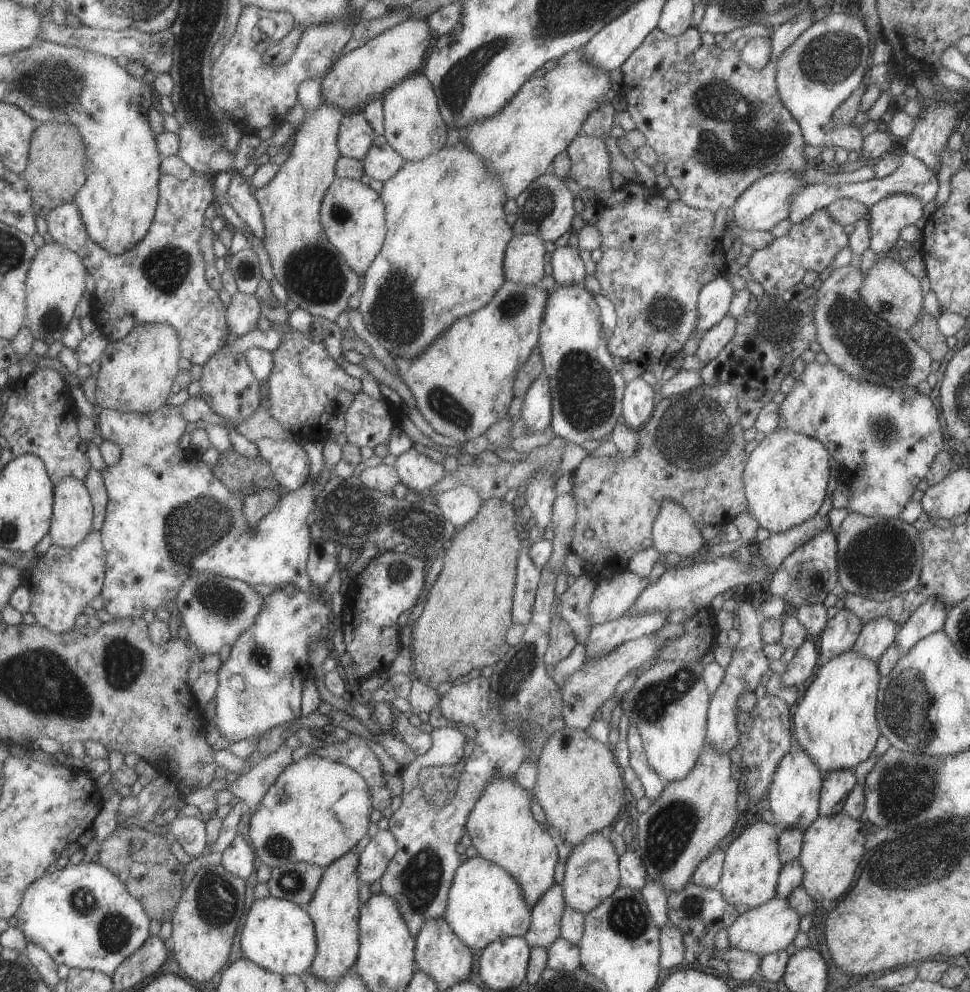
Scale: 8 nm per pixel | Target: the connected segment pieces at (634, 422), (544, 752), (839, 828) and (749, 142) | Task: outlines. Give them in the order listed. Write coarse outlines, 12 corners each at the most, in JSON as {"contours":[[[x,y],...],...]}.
{"contours":[[[641,376],[626,382],[625,423],[642,428],[652,416],[657,388]],[[564,725],[532,793],[576,846],[610,829],[626,787],[615,752]],[[844,809],[819,815],[799,861],[816,901],[844,896],[868,826]],[[823,13],[773,28],[753,69],[698,28],[656,27],[621,66],[627,111],[679,199],[731,210],[810,167],[779,56]]]}

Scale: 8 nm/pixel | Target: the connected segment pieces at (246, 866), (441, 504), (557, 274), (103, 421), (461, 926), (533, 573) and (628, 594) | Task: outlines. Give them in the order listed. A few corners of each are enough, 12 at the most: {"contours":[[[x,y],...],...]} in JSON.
{"contours":[[[238,834],[223,850],[221,864],[241,879],[254,872],[254,852]],[[467,486],[444,491],[436,504],[457,529],[483,502]],[[557,246],[550,260],[559,285],[584,284],[579,247]],[[98,410],[101,596],[116,619],[192,571],[310,591],[324,441],[254,529],[178,440],[187,420]],[[476,855],[443,917],[467,947],[524,937],[531,906],[509,872]],[[526,550],[517,560],[514,624],[531,621],[541,570]],[[626,569],[598,579],[594,625],[620,618],[650,584]]]}

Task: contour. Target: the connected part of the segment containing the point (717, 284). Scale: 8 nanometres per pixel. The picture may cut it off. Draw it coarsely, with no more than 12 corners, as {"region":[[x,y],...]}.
{"region":[[727,276],[702,287],[695,332],[703,335],[729,313]]}

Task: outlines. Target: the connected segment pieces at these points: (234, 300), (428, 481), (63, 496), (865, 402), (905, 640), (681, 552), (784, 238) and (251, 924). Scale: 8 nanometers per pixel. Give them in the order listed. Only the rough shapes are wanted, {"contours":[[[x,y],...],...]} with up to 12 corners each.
{"contours":[[[231,296],[225,315],[230,339],[257,328],[256,297]],[[414,447],[396,457],[401,482],[421,495],[445,473]],[[73,476],[54,484],[52,544],[75,547],[93,529],[93,500]],[[806,363],[779,428],[817,438],[874,488],[847,510],[898,517],[947,447],[940,411]],[[927,598],[899,627],[901,656],[944,628],[948,608]],[[666,499],[653,522],[653,546],[684,562],[700,557],[700,527]],[[826,209],[755,250],[747,264],[768,297],[820,274],[849,244]],[[256,899],[242,950],[276,974],[303,976],[317,953],[306,906]]]}

